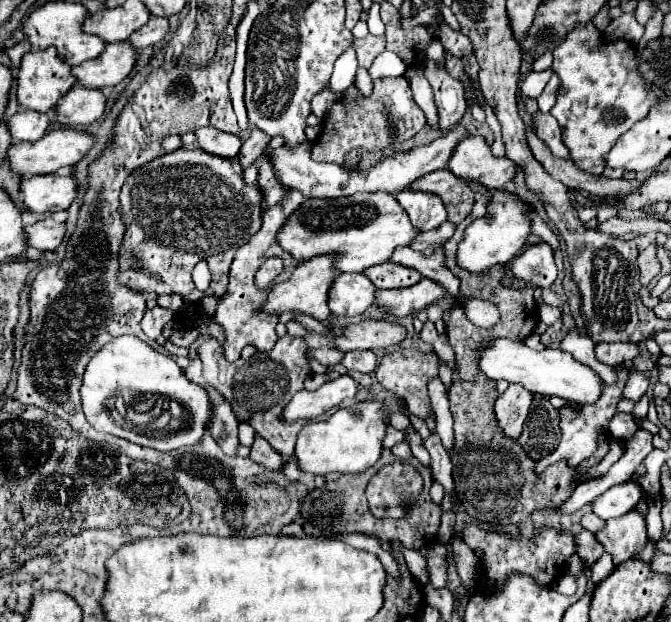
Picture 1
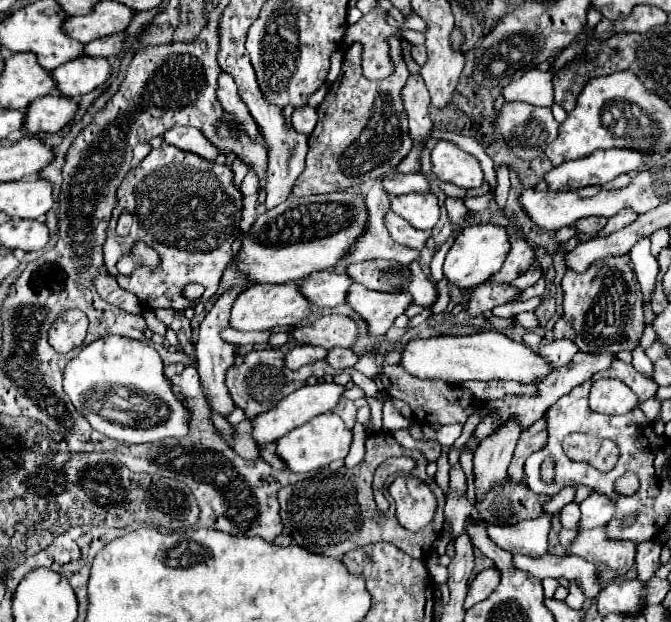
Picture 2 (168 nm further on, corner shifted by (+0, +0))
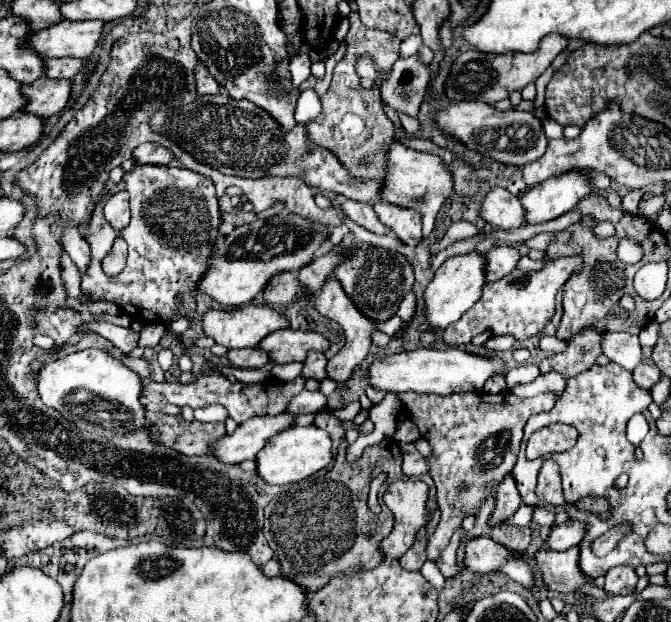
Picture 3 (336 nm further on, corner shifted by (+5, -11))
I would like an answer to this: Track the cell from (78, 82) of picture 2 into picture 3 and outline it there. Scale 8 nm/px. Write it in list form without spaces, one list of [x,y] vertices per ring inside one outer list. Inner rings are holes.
[[[40,78],[34,84],[22,88],[24,88],[24,96],[28,96],[28,108],[24,108],[24,112],[32,112],[40,118],[50,118],[62,112],[72,94],[70,80]]]

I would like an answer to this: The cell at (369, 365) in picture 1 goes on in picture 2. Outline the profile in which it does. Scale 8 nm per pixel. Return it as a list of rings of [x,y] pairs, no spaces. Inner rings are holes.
[[[345,347],[329,349],[327,351],[327,363],[335,369],[347,369],[347,367],[353,367],[357,363],[357,355]]]

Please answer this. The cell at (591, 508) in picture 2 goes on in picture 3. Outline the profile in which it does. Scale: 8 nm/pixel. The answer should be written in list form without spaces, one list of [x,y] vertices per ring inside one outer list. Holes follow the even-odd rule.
[[[566,520],[564,524],[552,528],[550,540],[548,540],[548,548],[552,550],[566,550],[570,546],[578,546],[582,542],[582,538],[588,532],[588,524],[580,522],[580,520]]]

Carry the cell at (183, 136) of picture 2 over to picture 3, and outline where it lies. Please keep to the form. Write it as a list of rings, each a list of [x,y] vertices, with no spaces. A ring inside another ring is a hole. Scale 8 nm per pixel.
[[[140,144],[136,146],[136,152],[132,152],[132,156],[136,158],[138,164],[172,164],[174,162],[174,154],[160,146],[160,144]]]

